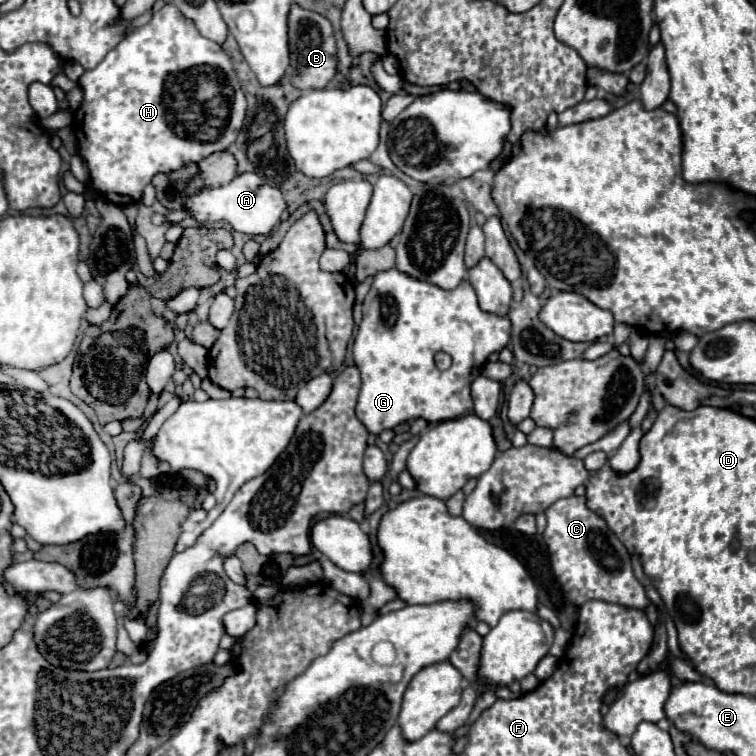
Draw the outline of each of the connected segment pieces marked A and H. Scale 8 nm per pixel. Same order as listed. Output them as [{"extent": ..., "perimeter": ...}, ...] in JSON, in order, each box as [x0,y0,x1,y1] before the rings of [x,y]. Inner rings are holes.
[{"extent":[183,173,287,235],"perimeter":[[[255,173],[237,175],[231,183],[223,185],[223,187],[199,189],[197,193],[185,197],[183,205],[185,205],[185,211],[201,225],[215,223],[215,221],[225,221],[235,231],[245,233],[245,235],[269,235],[281,223],[281,215],[287,209],[281,191],[267,185]]]},{"extent":[73,3,247,207],"perimeter":[[[171,3],[157,11],[147,25],[131,31],[95,69],[85,71],[79,85],[83,89],[83,103],[73,119],[79,155],[89,167],[93,187],[105,195],[107,201],[121,207],[137,203],[153,175],[169,173],[187,163],[199,163],[203,157],[215,151],[227,151],[237,139],[247,113],[247,99],[239,87],[231,59],[225,55],[221,45],[203,37],[195,29],[193,21],[183,17],[181,11]],[[195,77],[199,77],[201,83],[205,81],[207,87],[215,87],[213,95],[201,95],[203,99],[199,101],[195,95],[195,85],[199,79]]]}]

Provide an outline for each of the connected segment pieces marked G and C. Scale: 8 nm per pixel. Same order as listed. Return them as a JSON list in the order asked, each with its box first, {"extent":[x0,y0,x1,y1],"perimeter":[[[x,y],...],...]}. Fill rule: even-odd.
[{"extent":[353,267,509,435],"perimeter":[[[397,267],[377,273],[363,301],[363,321],[353,343],[353,359],[361,373],[361,391],[357,401],[359,421],[369,433],[379,435],[383,429],[393,429],[395,425],[403,421],[415,421],[417,417],[423,417],[429,423],[439,423],[469,413],[473,409],[469,389],[473,379],[481,373],[481,367],[489,355],[501,351],[509,343],[509,335],[509,319],[481,311],[477,305],[477,295],[467,279],[455,289],[445,291],[437,285],[429,285],[427,281],[409,277]],[[437,351],[451,355],[453,363],[447,371],[439,371],[435,367],[433,355]]]},{"extent":[543,495,649,609],"perimeter":[[[571,495],[555,501],[545,511],[547,527],[543,531],[543,541],[547,543],[549,561],[557,583],[561,585],[567,601],[571,601],[575,607],[591,599],[601,599],[607,603],[645,609],[649,599],[645,587],[633,575],[629,551],[607,527],[605,519],[593,513],[585,501],[585,495]]]}]

